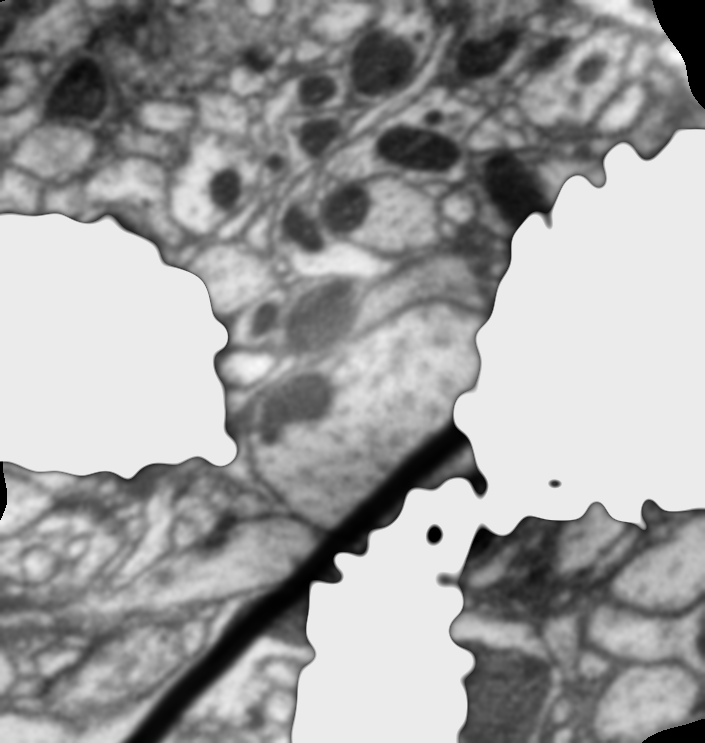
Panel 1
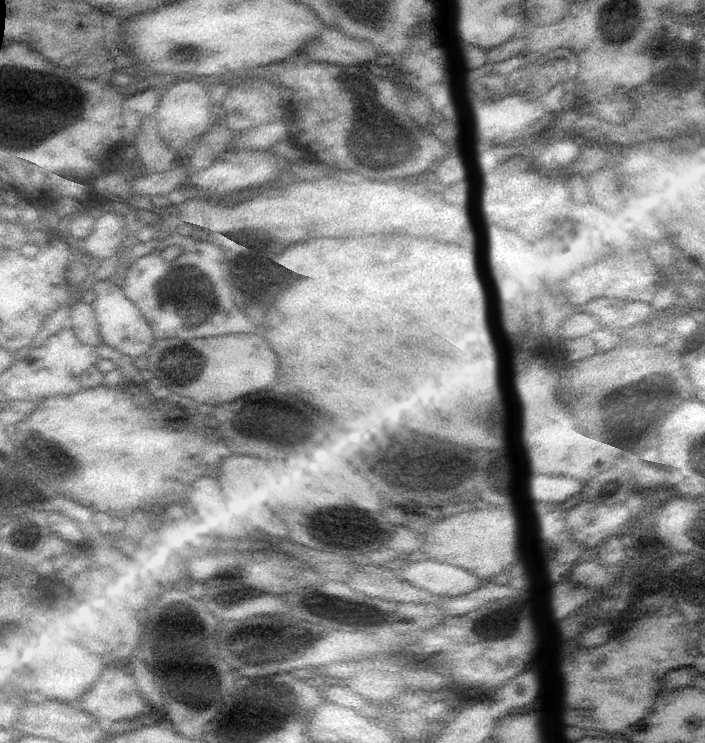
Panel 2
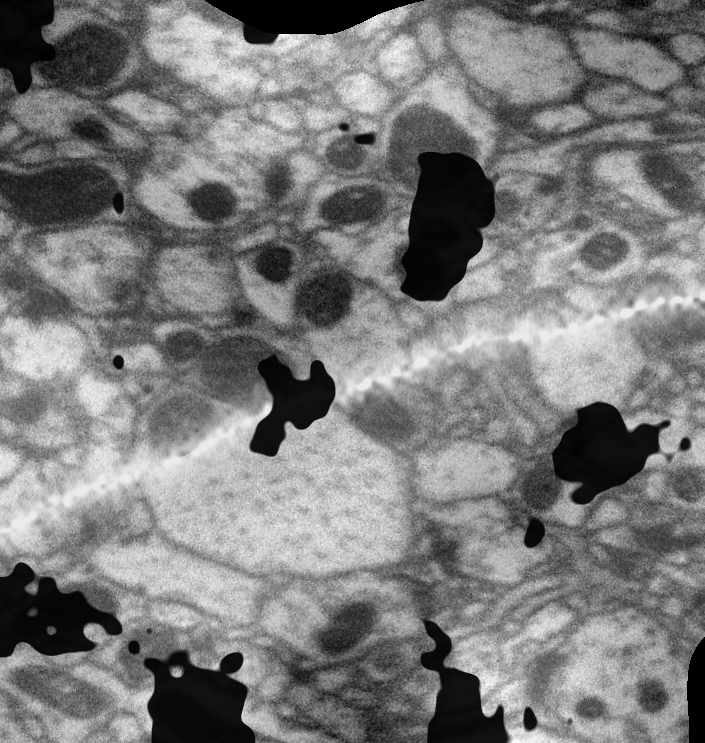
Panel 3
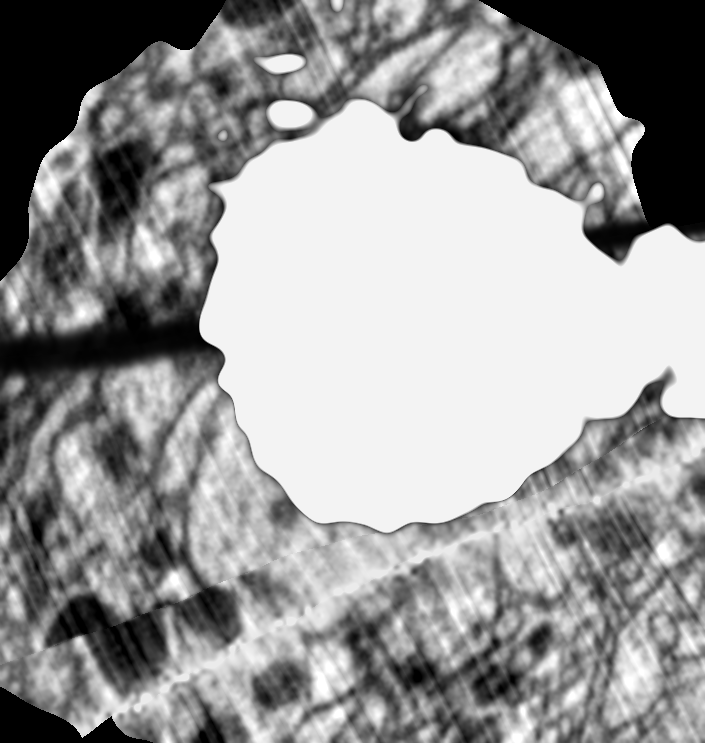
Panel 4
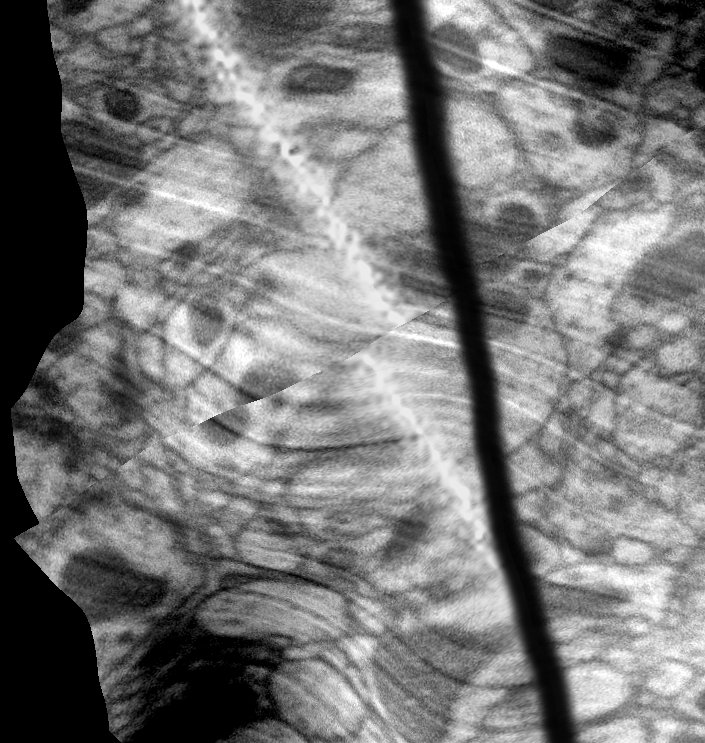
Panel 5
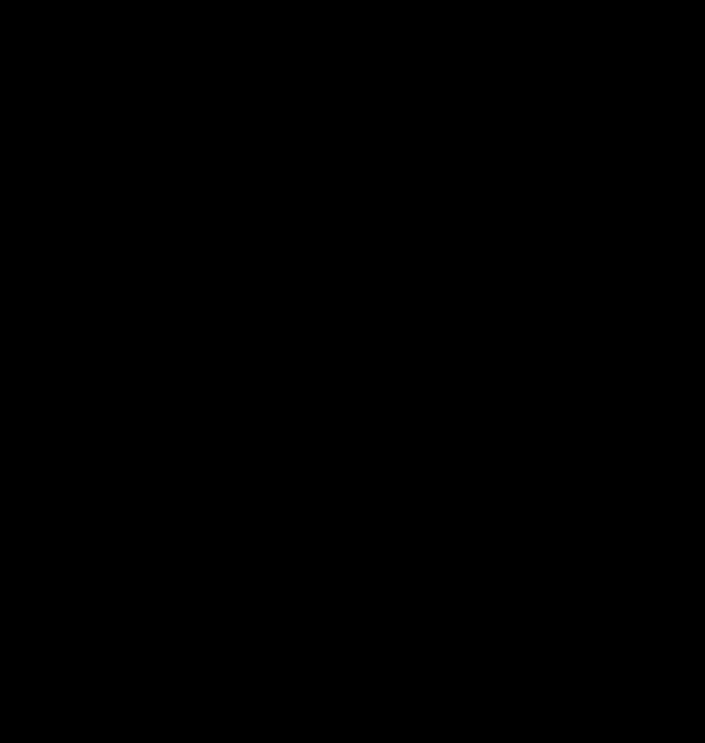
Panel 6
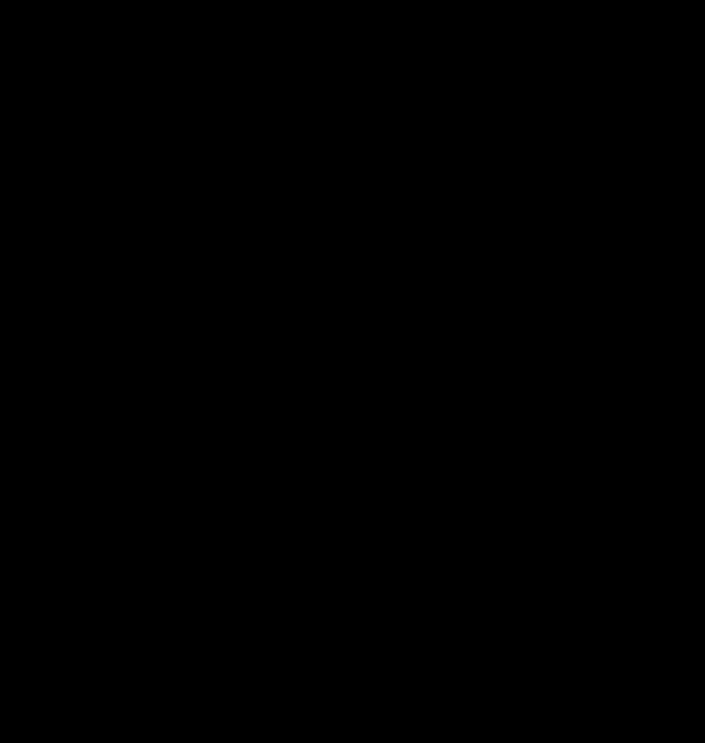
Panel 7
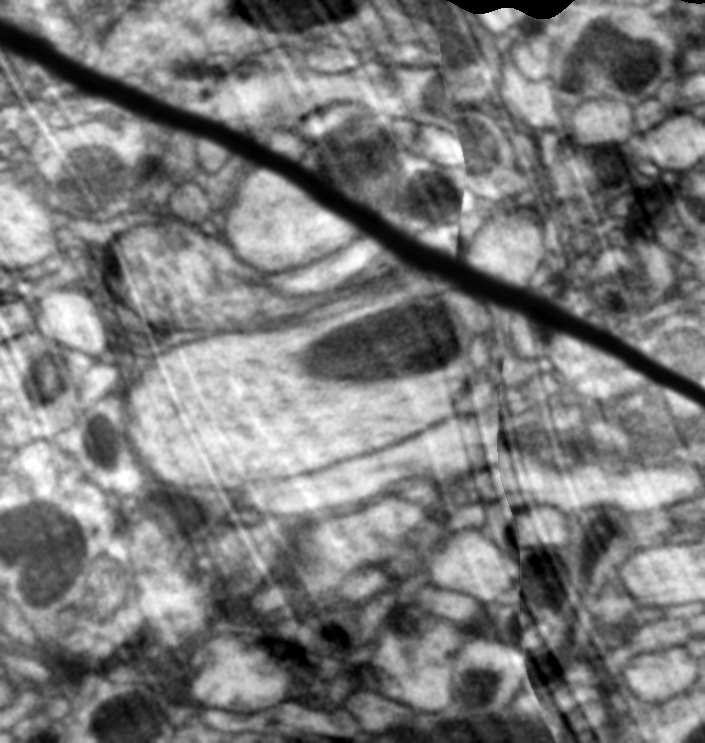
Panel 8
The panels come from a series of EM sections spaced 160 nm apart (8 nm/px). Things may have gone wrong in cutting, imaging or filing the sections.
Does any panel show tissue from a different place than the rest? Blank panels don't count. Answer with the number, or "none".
none

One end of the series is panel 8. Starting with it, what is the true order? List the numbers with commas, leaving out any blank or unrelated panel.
8, 4, 1, 3, 5, 2

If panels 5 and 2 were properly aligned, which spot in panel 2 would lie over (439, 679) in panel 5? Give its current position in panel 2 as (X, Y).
(392, 7)

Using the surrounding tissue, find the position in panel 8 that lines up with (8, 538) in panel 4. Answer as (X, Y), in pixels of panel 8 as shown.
(89, 676)

